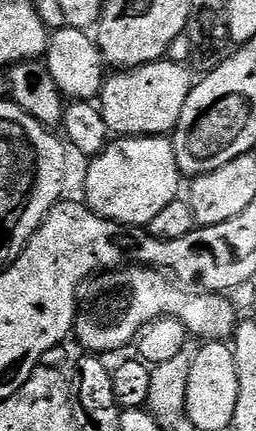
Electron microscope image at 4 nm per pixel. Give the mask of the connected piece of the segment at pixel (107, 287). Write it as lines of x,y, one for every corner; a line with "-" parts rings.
125,266
115,270
104,270
91,277
83,285
82,303
79,305
74,323
74,340
81,344
83,351
88,354
105,354
116,352
135,341
142,326
163,316
173,316
182,322
193,337
201,336
204,342
224,342
231,337
238,323
236,316
237,305
224,294
197,294
177,286
167,275
161,274
154,268

